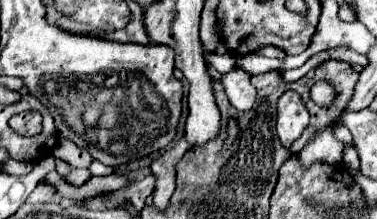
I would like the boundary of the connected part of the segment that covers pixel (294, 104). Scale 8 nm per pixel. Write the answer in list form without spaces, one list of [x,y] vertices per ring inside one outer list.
[[[288,90],[282,94],[278,100],[278,136],[282,146],[292,146],[296,138],[306,130],[310,120],[310,114],[302,102],[302,98],[294,92]]]

